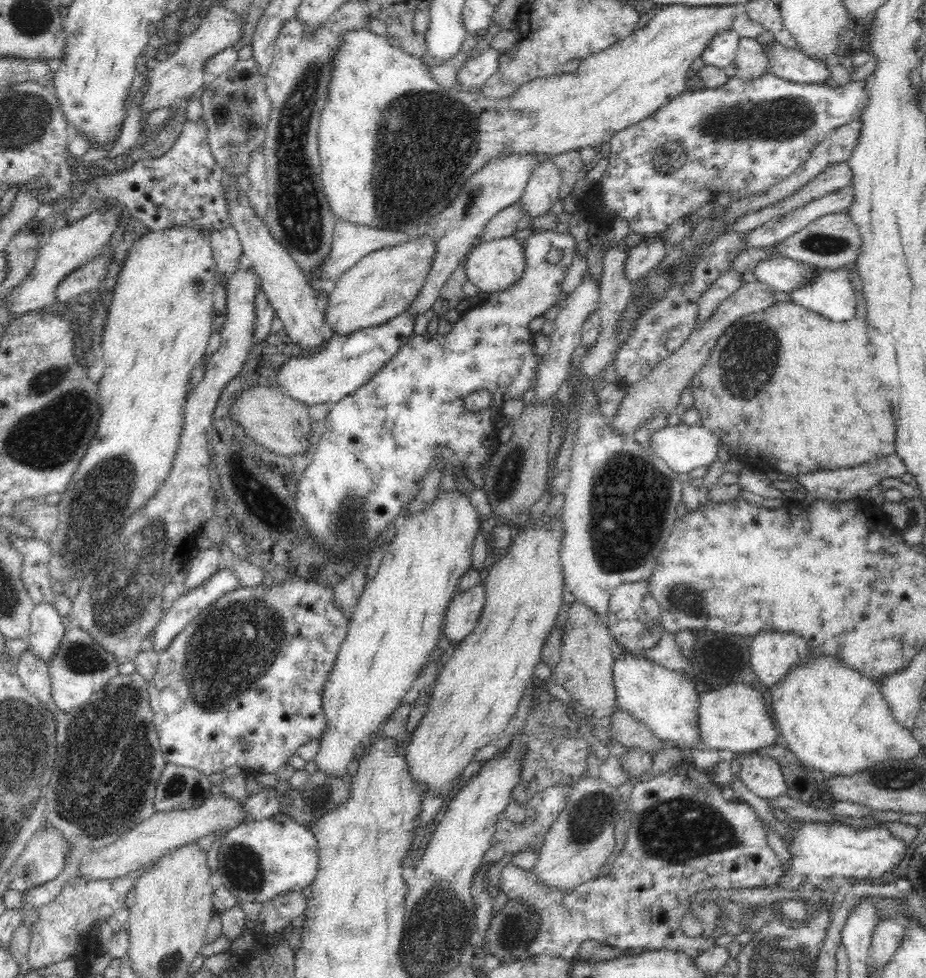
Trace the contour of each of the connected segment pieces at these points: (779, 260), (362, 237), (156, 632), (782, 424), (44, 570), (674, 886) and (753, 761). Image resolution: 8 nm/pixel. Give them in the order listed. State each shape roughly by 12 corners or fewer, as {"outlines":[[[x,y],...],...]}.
{"outlines":[[[782,255],[766,256],[755,280],[790,293],[814,276],[814,267]],[[337,218],[312,280],[338,280],[360,258],[411,233]],[[218,569],[184,592],[152,632],[159,654],[205,608],[240,587]],[[738,318],[700,426],[784,474],[894,453],[866,321]],[[12,533],[22,581],[34,604],[68,616],[73,600],[52,591],[48,542]],[[694,762],[636,780],[622,854],[560,893],[507,863],[542,917],[527,956],[584,940],[698,956],[690,896],[770,886],[747,803]],[[753,753],[738,778],[766,800],[786,795],[776,760]]]}

